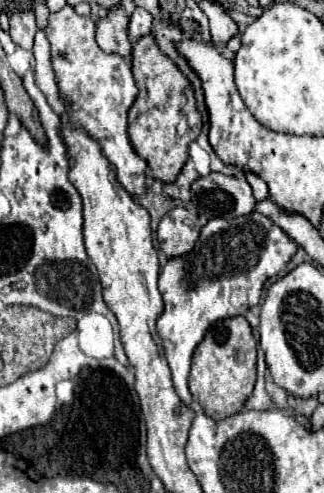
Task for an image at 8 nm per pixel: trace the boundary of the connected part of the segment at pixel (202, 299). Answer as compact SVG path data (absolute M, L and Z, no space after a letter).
M253 211L251 215L235 219L211 219L201 229L199 243L191 255L163 263L159 291L165 299L165 311L157 321L157 331L163 339L175 391L183 403L193 403L187 387L191 355L201 343L207 327L219 319L243 315L247 309L255 307L261 299L263 283L283 271L297 249L299 245L283 233L279 225Z

